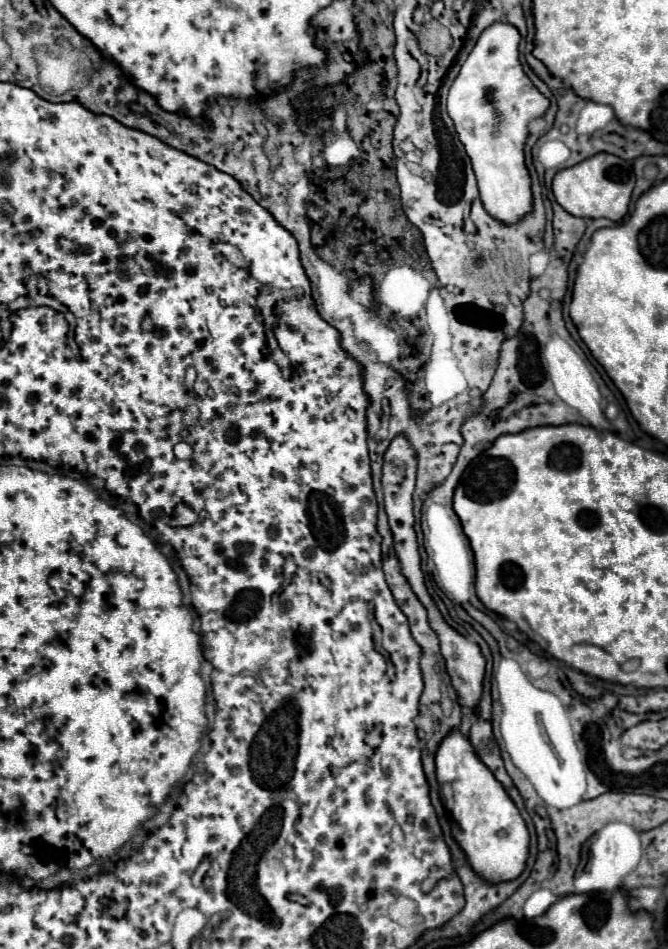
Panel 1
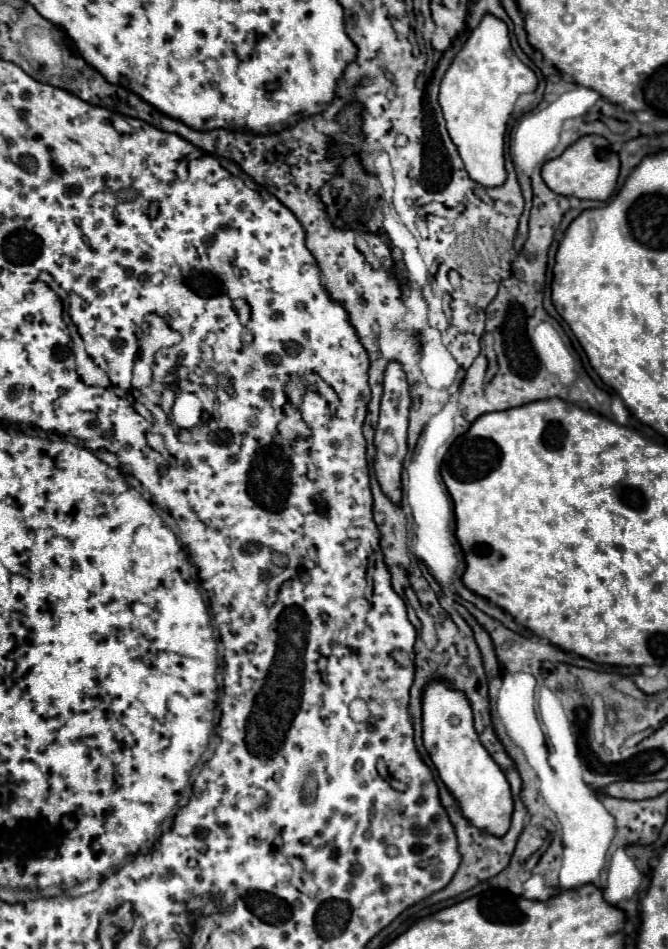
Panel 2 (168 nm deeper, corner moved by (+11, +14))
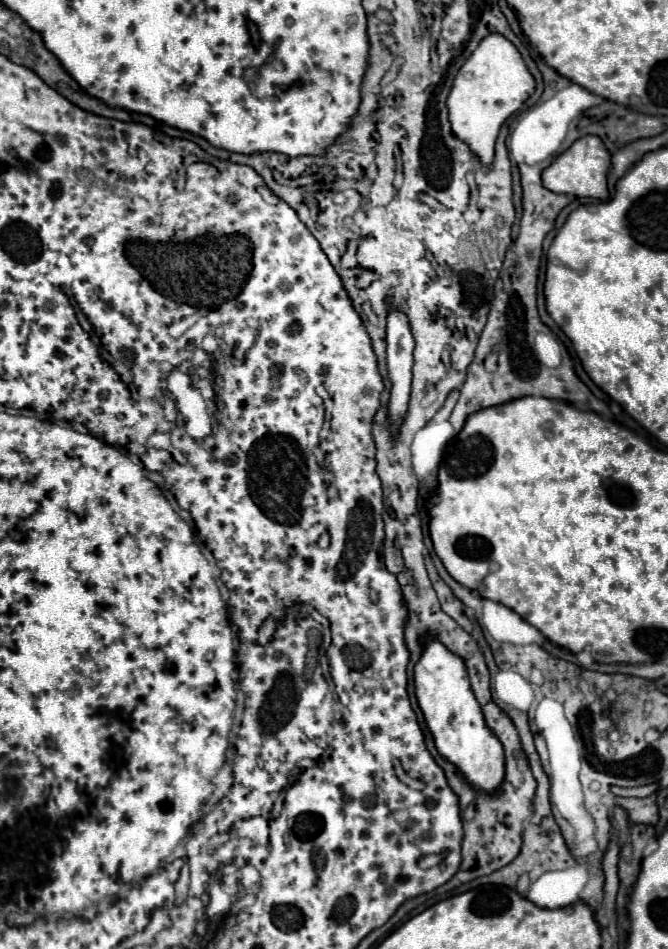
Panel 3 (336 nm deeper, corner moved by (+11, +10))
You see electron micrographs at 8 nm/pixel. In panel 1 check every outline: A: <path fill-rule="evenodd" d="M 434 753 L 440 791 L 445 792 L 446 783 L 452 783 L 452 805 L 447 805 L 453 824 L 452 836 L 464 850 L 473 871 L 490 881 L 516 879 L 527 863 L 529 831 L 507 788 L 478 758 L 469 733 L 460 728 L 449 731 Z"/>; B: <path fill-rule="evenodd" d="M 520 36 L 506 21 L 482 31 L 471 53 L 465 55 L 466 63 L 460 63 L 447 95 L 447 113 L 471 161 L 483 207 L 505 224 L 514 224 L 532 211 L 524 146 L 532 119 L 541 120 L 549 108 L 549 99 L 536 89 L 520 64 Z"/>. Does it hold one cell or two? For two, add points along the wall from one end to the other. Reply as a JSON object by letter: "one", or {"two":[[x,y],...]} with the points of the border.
{"A":"one","B":"one"}

